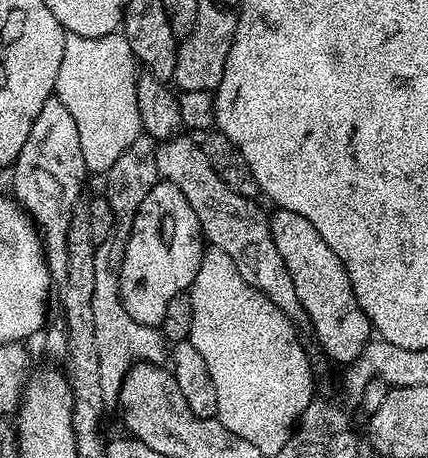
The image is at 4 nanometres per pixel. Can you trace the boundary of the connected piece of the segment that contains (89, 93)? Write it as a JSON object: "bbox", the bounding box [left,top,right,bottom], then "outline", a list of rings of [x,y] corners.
{"bbox":[54,31,143,175],"outline":[[[119,31],[103,37],[66,34],[64,59],[60,59],[60,75],[54,91],[64,107],[68,107],[72,119],[76,119],[84,163],[91,174],[105,175],[135,139],[143,136],[140,107],[136,103],[138,74],[136,58],[125,33]]]}

